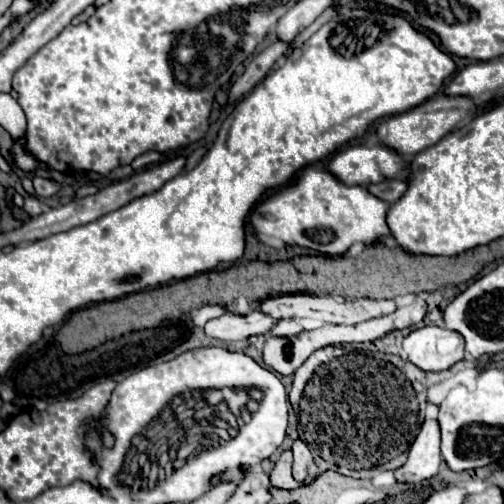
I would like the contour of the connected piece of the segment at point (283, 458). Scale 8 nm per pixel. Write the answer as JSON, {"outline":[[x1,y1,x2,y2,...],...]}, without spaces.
{"outline":[[285,450,275,464,275,470,271,472,271,484,283,490,298,488,302,483,293,480,292,477,293,454,291,450]]}

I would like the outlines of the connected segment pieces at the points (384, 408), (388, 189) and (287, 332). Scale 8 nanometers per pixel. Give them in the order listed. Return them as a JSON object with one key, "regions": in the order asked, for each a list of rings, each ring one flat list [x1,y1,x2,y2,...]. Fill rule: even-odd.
{"regions":[[[325,346,311,354,293,376,289,402,296,415,299,414,299,424,303,428,299,438,325,456,325,460,316,458,321,473,332,469,345,476,371,479,378,472,395,470,399,466,397,456,407,452,417,436,419,402,415,400,415,392,423,402,427,398,427,388,445,376,445,372,423,372,411,362,401,362,399,368,387,362,367,364,367,352,363,350]],[[385,180,385,182,373,184,369,188,369,192,379,196,381,200,393,204,395,200,399,200,399,196,403,196,403,192,407,192,407,182,403,182,403,180]],[[277,320,277,324,275,324,275,328,273,328,273,336,295,336,295,334,299,334,303,330,303,326,301,324,297,324,297,322,293,322,293,320]]]}

